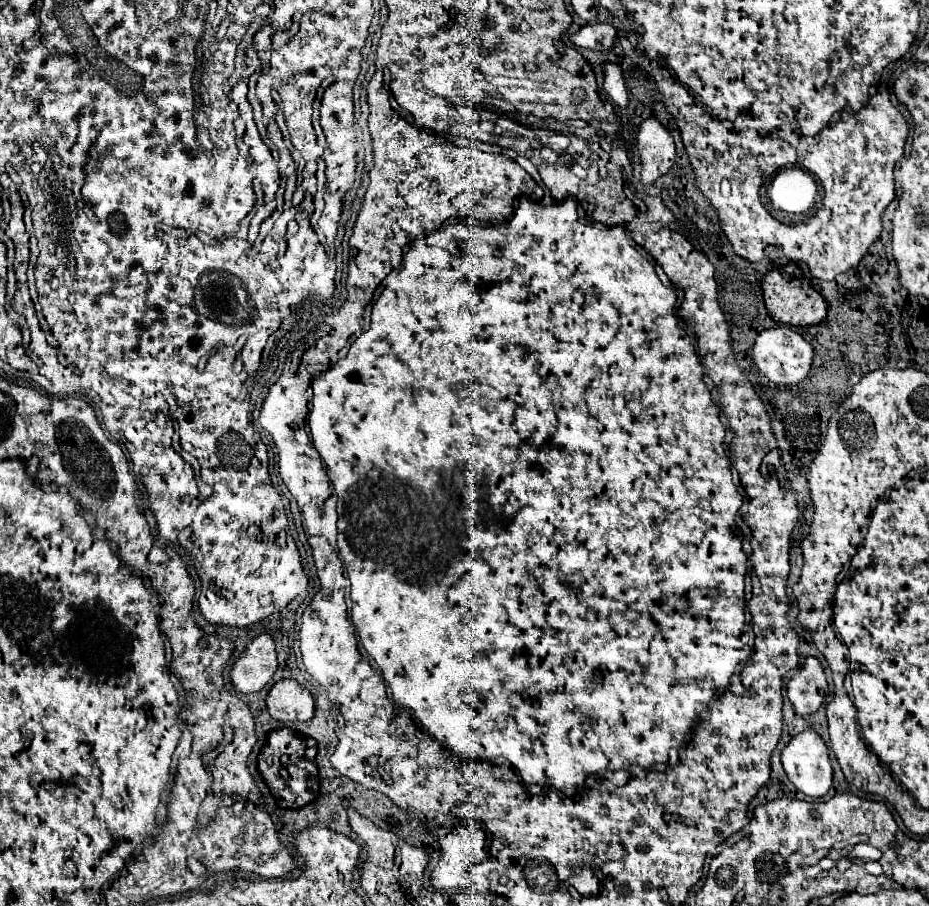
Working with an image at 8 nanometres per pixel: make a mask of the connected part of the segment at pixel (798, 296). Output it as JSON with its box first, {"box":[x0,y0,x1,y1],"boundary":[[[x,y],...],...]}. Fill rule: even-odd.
{"box":[763,265,829,327],"boundary":[[[787,265],[787,275],[783,275],[781,271],[767,273],[763,277],[763,295],[769,315],[779,323],[799,327],[799,325],[819,325],[827,319],[829,305],[825,297],[819,295],[819,291],[815,291],[809,281],[805,281],[803,271],[797,265]]]}

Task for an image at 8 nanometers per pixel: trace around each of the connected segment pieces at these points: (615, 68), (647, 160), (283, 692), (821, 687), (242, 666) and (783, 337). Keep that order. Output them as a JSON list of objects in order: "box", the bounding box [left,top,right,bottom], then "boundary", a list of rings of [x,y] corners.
[{"box":[603,61,627,105],"boundary":[[[605,61],[603,63],[605,69],[605,91],[609,93],[609,97],[613,99],[615,105],[627,105],[627,89],[625,89],[625,81],[623,81],[623,71],[619,67],[619,63],[611,63]]]},{"box":[637,119,675,183],"boundary":[[[647,119],[641,123],[637,147],[643,163],[641,183],[653,183],[675,163],[673,137],[657,119]]]},{"box":[267,679,315,721],"boundary":[[[281,679],[267,695],[269,715],[277,721],[309,721],[315,715],[313,695],[295,679]]]},{"box":[787,657,827,717],"boundary":[[[807,657],[801,669],[787,683],[787,695],[791,695],[791,703],[795,713],[801,717],[809,717],[817,713],[823,705],[823,691],[827,691],[827,679],[823,667],[817,657]]]},{"box":[231,635,277,693],"boundary":[[[271,635],[253,639],[231,669],[231,683],[241,693],[261,691],[277,671],[277,651]]]},{"box":[753,327,813,385],"boundary":[[[775,327],[775,329],[765,329],[759,333],[755,347],[753,347],[753,361],[757,363],[759,371],[773,381],[775,385],[795,385],[803,381],[811,369],[813,363],[813,347],[797,333],[791,331],[789,327]]]}]

